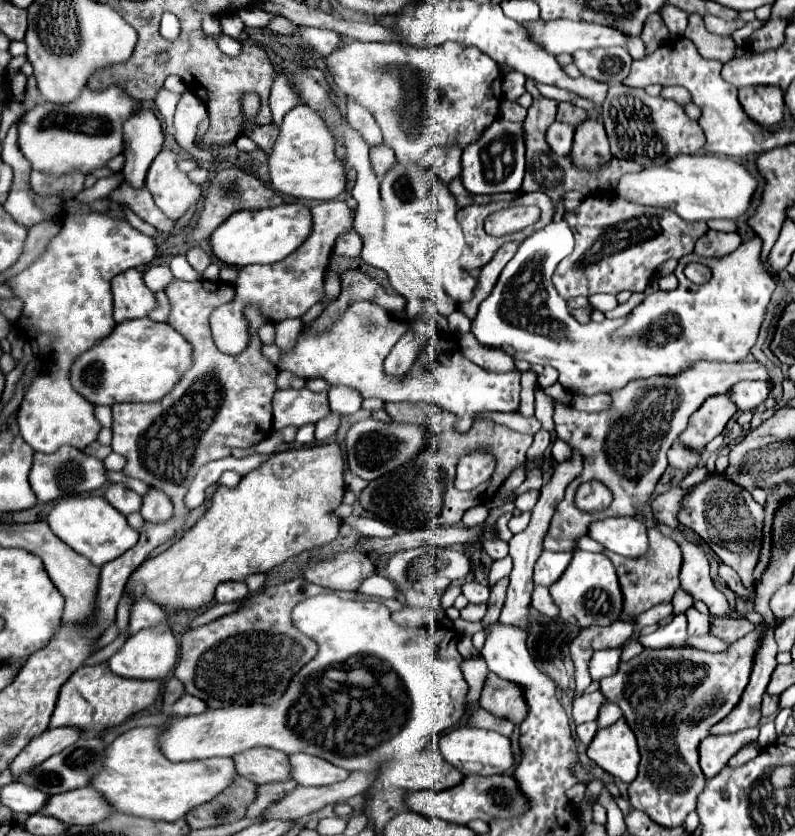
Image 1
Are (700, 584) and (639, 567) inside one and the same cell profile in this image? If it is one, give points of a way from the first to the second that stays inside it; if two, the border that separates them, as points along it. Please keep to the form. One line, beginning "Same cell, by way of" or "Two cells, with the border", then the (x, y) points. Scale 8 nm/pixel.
Two cells, with the border (655, 527), (658, 528), (666, 537), (672, 538), (681, 547), (683, 553), (683, 565), (680, 573), (680, 587)

